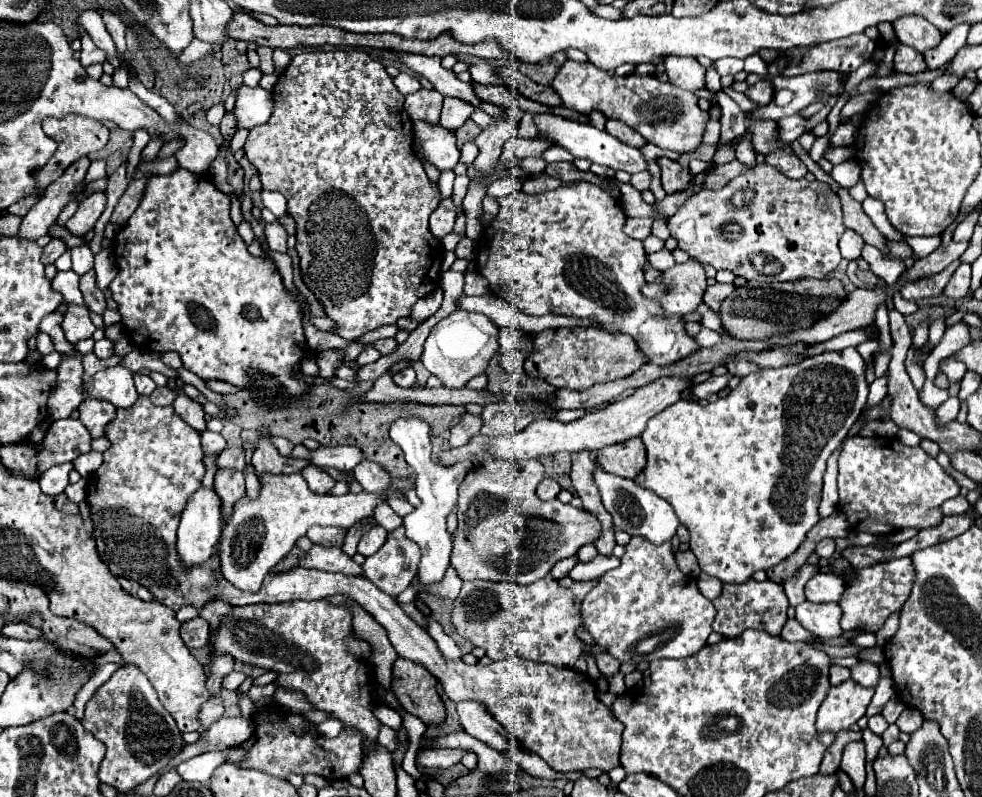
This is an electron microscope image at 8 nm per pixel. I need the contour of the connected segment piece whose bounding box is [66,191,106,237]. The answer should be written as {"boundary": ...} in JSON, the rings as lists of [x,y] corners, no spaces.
{"boundary":[[[96,191],[92,195],[88,195],[78,205],[78,211],[74,213],[74,217],[66,223],[66,229],[78,237],[86,235],[94,227],[94,223],[98,221],[104,207],[106,207],[106,191]]]}

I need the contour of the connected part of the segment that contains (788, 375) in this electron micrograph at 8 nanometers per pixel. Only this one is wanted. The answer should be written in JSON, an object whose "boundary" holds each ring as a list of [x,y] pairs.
{"boundary":[[[856,347],[812,355],[812,357],[806,357],[802,363],[780,367],[780,369],[760,369],[752,375],[742,377],[740,385],[736,389],[732,389],[730,395],[724,399],[708,403],[706,407],[698,405],[696,401],[680,399],[676,405],[670,405],[668,409],[664,409],[656,417],[652,417],[646,425],[646,431],[642,433],[642,441],[648,451],[648,463],[634,481],[640,487],[654,491],[656,495],[666,499],[674,507],[678,519],[690,531],[690,551],[696,555],[700,569],[704,573],[720,579],[722,583],[744,583],[756,571],[760,571],[760,569],[766,571],[772,565],[778,565],[782,559],[790,557],[802,545],[802,541],[806,539],[806,533],[812,529],[812,525],[816,525],[816,521],[820,519],[818,505],[820,505],[820,497],[822,497],[822,475],[826,471],[826,461],[828,461],[830,453],[848,435],[848,431],[856,423],[856,419],[860,417],[862,409],[866,407],[866,399],[868,399],[866,361],[862,359],[862,355],[858,353]]]}

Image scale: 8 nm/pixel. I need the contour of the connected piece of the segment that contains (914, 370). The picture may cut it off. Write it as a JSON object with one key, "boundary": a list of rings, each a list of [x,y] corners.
{"boundary":[[[912,345],[907,352],[907,357],[904,362],[906,371],[916,389],[920,390],[923,387],[926,376],[924,370],[920,366],[913,363],[914,351],[916,348]]]}

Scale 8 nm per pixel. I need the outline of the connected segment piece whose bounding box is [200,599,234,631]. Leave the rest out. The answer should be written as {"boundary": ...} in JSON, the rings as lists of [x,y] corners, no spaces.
{"boundary":[[[214,599],[214,601],[208,601],[208,605],[204,605],[200,609],[200,617],[204,617],[208,623],[210,623],[210,631],[216,631],[222,623],[222,619],[232,613],[234,605],[230,605],[228,601],[220,601],[220,599]]]}

